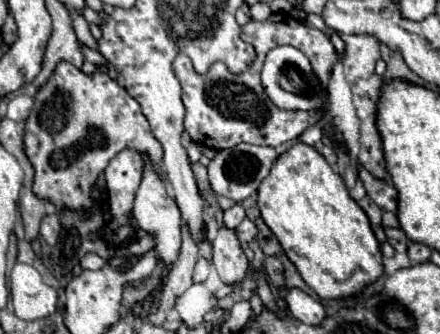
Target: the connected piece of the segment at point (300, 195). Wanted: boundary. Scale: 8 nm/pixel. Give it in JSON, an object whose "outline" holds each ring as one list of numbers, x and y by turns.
{"outline":[[298,141,278,155,258,187,258,209,302,279,322,299,360,293,384,273,380,245,366,213,348,195,342,177,314,147]]}

